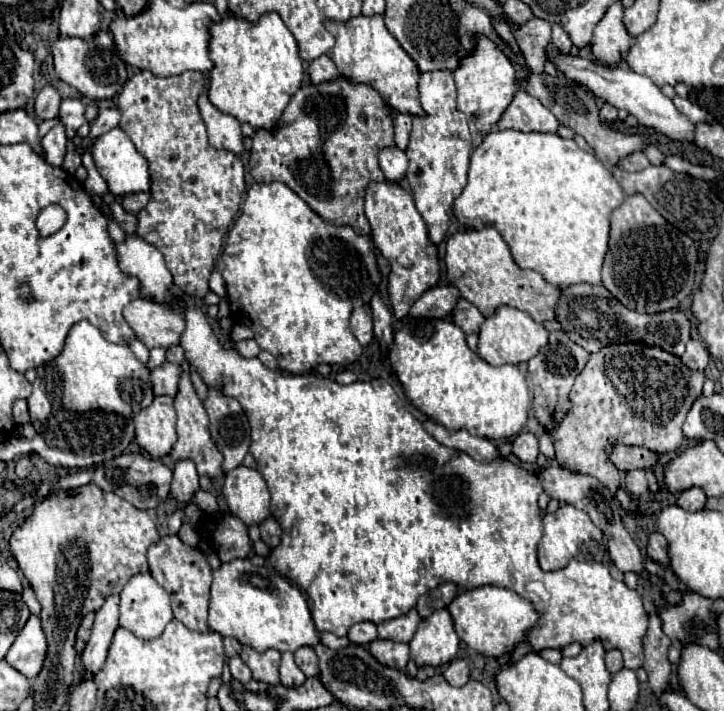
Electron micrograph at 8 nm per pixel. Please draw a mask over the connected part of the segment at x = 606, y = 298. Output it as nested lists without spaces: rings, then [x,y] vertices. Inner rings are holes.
[[[575,284],[569,288],[561,288],[561,296],[555,306],[555,320],[573,338],[573,342],[593,354],[611,344],[641,344],[657,346],[681,358],[685,352],[685,344],[691,338],[691,320],[681,310],[667,310],[661,314],[639,314],[635,310],[625,308],[617,298],[609,294],[605,286],[591,284]]]

